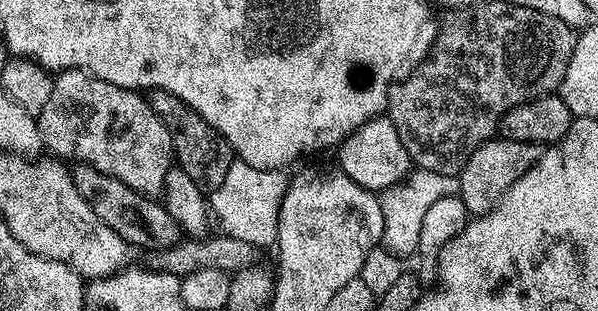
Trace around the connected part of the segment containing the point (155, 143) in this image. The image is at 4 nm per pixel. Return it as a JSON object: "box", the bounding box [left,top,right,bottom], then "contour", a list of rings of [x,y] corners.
{"box":[36,70,174,195],"contour":[[[61,70],[55,75],[50,100],[46,100],[46,104],[40,109],[36,127],[40,129],[43,149],[51,152],[57,159],[76,158],[72,160],[114,176],[122,180],[122,184],[139,190],[141,194],[159,195],[164,189],[166,172],[174,164],[170,132],[164,121],[154,112],[154,108],[150,108],[147,97],[143,93],[96,78],[87,70]]]}

